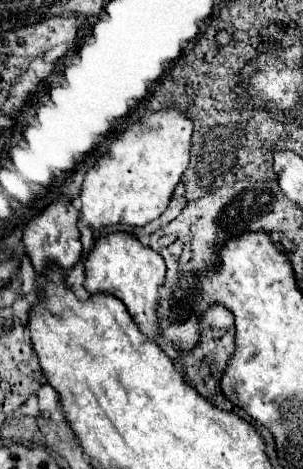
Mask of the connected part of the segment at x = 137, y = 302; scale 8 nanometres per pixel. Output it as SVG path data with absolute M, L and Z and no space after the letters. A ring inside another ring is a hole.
M113 232L113 234L103 234L105 238L97 238L93 250L85 258L85 290L89 294L95 292L109 292L117 296L149 338L157 340L159 326L157 326L157 316L155 308L159 302L159 286L165 280L165 262L163 258L153 252L149 246L143 246L133 234L127 232Z

